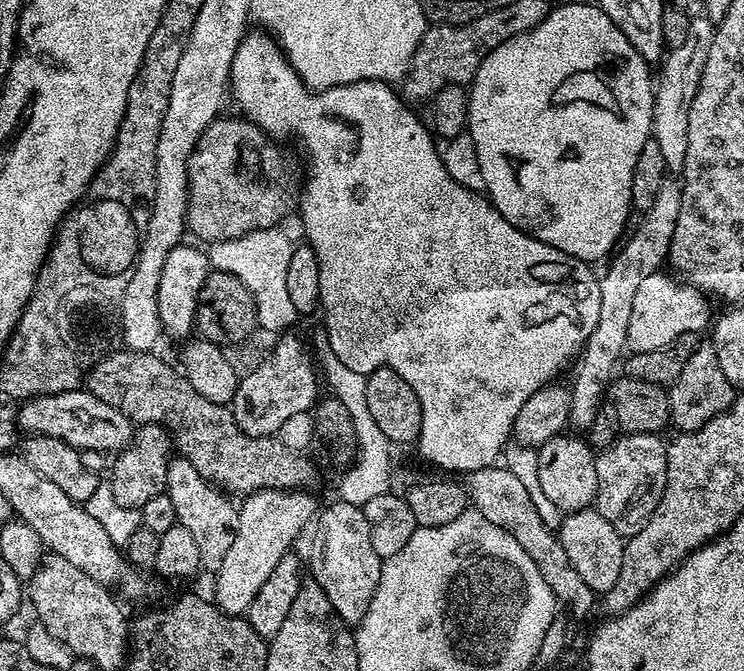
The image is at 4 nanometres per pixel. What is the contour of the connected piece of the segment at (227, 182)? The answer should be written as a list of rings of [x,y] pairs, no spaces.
[[[217,118],[211,126],[208,127],[207,130],[204,131],[202,134],[202,138],[198,143],[196,143],[196,149],[190,154],[190,158],[188,159],[188,227],[187,231],[189,233],[192,232],[194,235],[197,236],[198,239],[204,240],[203,242],[215,242],[217,240],[233,240],[234,238],[238,238],[239,236],[245,236],[246,234],[250,234],[254,230],[262,230],[263,228],[274,228],[277,227],[281,222],[280,219],[283,218],[283,216],[288,216],[297,211],[298,208],[298,201],[300,199],[300,193],[301,189],[298,187],[298,180],[296,184],[296,172],[292,168],[288,168],[288,156],[286,153],[283,152],[281,145],[276,142],[270,142],[269,137],[264,135],[263,130],[260,129],[260,127],[256,124],[251,124],[250,121],[243,119],[243,118],[235,118],[236,120],[224,120],[225,118]]]

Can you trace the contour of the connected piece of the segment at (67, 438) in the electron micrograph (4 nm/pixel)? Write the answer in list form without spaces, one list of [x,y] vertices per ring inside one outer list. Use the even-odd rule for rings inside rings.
[[[87,390],[63,392],[53,396],[36,396],[20,407],[18,424],[25,433],[49,436],[66,442],[72,448],[88,452],[121,453],[133,440],[134,425],[116,408],[106,406]]]

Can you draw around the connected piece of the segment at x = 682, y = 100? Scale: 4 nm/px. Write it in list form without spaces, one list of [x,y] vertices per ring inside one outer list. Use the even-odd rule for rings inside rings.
[[[693,15],[690,19],[690,34],[686,34],[682,46],[671,49],[659,65],[660,76],[658,72],[652,102],[651,139],[658,142],[658,147],[662,149],[662,158],[666,158],[668,172],[672,174],[680,174],[684,170],[688,141],[686,130],[690,130],[690,102],[694,94],[698,94],[698,82],[702,82],[702,70],[706,66],[706,54],[710,54],[713,31],[714,25],[707,16]]]

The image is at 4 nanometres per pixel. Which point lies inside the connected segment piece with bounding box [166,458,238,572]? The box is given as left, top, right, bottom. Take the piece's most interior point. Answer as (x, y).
(204, 509)

